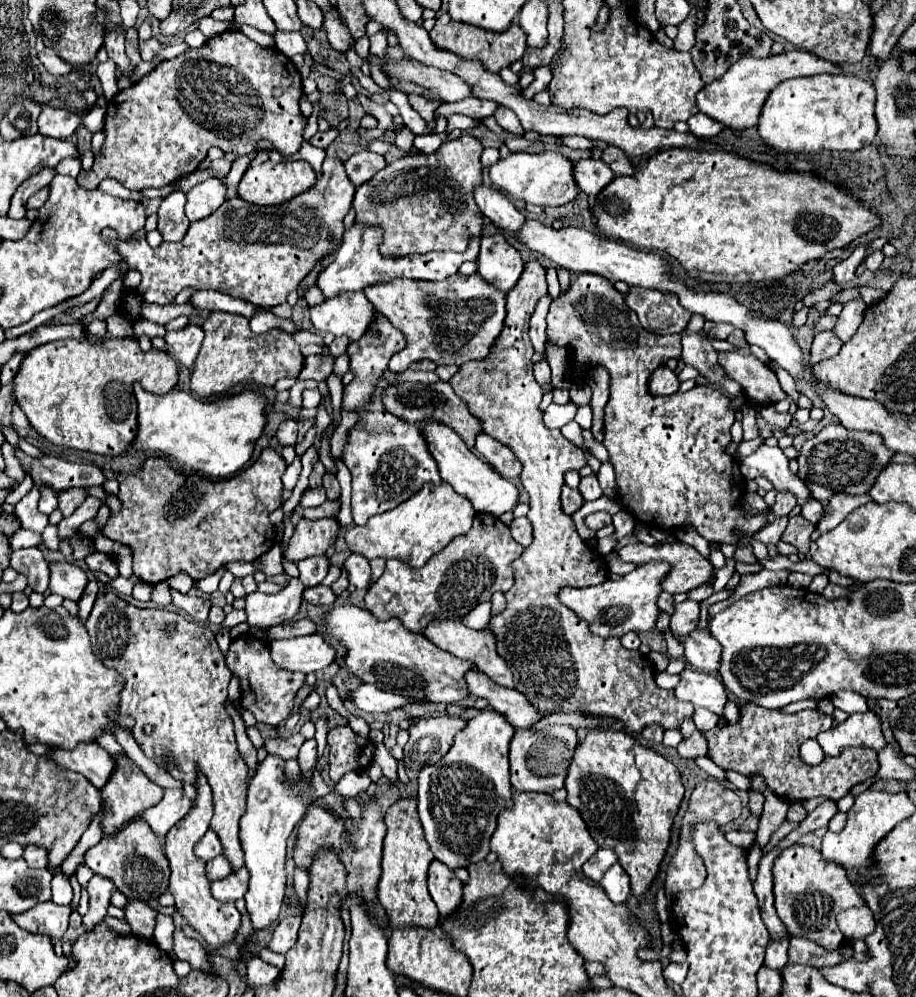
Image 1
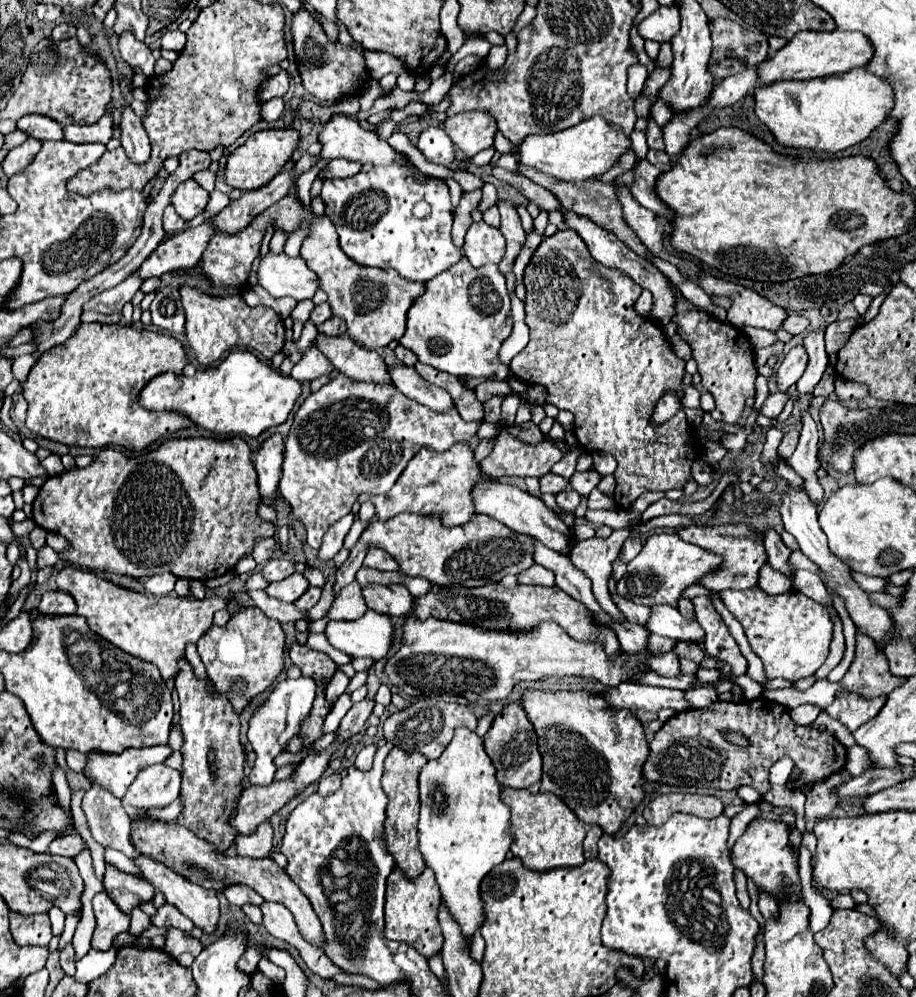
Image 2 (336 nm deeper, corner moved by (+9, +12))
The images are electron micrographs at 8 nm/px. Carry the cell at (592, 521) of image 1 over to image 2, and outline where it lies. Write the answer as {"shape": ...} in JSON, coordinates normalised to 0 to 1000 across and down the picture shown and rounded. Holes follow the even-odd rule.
{"shape":[[[619,488],[619,490],[612,492],[610,496],[606,496],[606,501],[608,501],[608,507],[610,507],[612,511],[617,511],[617,513],[628,513],[630,507],[632,507],[632,503],[634,503],[634,496],[632,496],[628,490]]]}

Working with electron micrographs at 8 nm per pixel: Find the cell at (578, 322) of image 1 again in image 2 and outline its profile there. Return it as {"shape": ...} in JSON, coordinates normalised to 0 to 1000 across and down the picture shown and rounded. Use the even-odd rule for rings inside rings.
{"shape":[[[610,230],[604,238],[595,238],[595,240],[591,242],[591,246],[584,250],[578,266],[573,268],[571,284],[573,284],[573,290],[575,290],[575,296],[573,296],[573,324],[575,324],[580,336],[578,336],[575,348],[573,348],[569,354],[564,354],[564,356],[558,360],[558,364],[556,364],[560,376],[567,378],[567,380],[571,380],[571,382],[578,384],[578,386],[591,386],[591,388],[595,388],[595,390],[597,390],[595,404],[602,404],[602,406],[606,406],[608,410],[612,410],[612,412],[617,410],[617,412],[623,412],[623,414],[628,416],[626,436],[632,440],[634,450],[639,450],[639,452],[654,452],[654,450],[656,450],[656,452],[665,452],[665,454],[674,460],[674,464],[676,464],[676,468],[674,468],[674,472],[671,472],[671,482],[674,482],[674,486],[671,486],[671,494],[669,494],[669,503],[674,505],[674,509],[687,511],[687,509],[691,507],[691,503],[693,503],[700,494],[704,494],[704,492],[746,490],[748,484],[750,484],[750,480],[754,478],[754,466],[757,466],[757,462],[761,462],[761,460],[765,458],[767,450],[765,450],[763,444],[757,442],[757,438],[754,438],[754,428],[752,428],[752,424],[750,424],[750,420],[748,420],[748,412],[746,410],[739,412],[730,422],[719,424],[719,426],[711,422],[711,416],[713,416],[713,410],[715,410],[717,402],[726,396],[726,392],[735,391],[740,395],[741,399],[746,397],[745,379],[748,375],[749,363],[746,360],[741,360],[741,358],[733,352],[730,342],[728,342],[726,336],[724,336],[724,330],[722,330],[715,322],[711,322],[711,320],[700,318],[700,316],[693,314],[693,302],[695,302],[695,298],[700,296],[702,290],[700,290],[689,278],[684,278],[682,274],[678,274],[678,272],[674,272],[674,270],[665,270],[665,268],[652,264],[652,262],[643,256],[643,250],[641,250],[639,242],[636,242],[626,230]]]}

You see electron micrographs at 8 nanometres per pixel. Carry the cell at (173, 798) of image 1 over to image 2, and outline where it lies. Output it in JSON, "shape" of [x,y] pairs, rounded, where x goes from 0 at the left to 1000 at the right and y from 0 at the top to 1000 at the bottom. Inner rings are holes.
{"shape":[[[165,767],[152,773],[147,783],[141,787],[134,807],[150,811],[174,811],[182,809],[195,799],[198,777],[182,767]]]}

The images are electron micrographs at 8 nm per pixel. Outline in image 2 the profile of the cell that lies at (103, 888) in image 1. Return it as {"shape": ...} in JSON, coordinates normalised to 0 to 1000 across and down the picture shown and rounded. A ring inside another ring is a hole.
{"shape":[[[115,894],[102,900],[102,914],[104,914],[104,934],[99,940],[99,952],[115,954],[121,952],[123,942],[141,932],[141,920],[130,914],[128,908],[117,900]]]}

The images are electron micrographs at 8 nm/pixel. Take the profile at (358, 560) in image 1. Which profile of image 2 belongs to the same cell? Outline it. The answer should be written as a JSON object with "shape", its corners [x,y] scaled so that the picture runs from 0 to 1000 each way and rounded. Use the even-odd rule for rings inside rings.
{"shape":[[[403,551],[396,567],[414,573],[433,573],[433,563],[429,563],[429,559],[418,551]]]}

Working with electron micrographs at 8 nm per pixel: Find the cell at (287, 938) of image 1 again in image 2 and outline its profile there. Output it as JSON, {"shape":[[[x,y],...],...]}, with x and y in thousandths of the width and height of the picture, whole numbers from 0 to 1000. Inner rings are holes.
{"shape":[[[278,948],[278,950],[270,950],[270,954],[263,958],[263,964],[261,964],[261,972],[270,978],[274,978],[278,972],[281,972],[281,966],[285,962],[285,954],[289,950],[285,948]]]}

